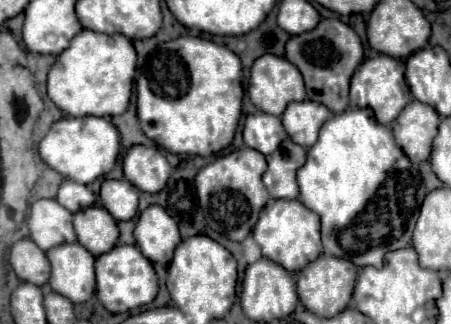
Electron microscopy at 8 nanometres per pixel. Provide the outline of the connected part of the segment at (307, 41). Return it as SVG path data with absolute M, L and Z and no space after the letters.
M330 18L330 20L322 20L312 32L304 32L304 36L292 36L286 42L286 58L292 64L296 64L296 68L302 72L306 94L310 100L324 104L334 114L344 112L348 108L350 76L364 58L362 42L348 24Z

